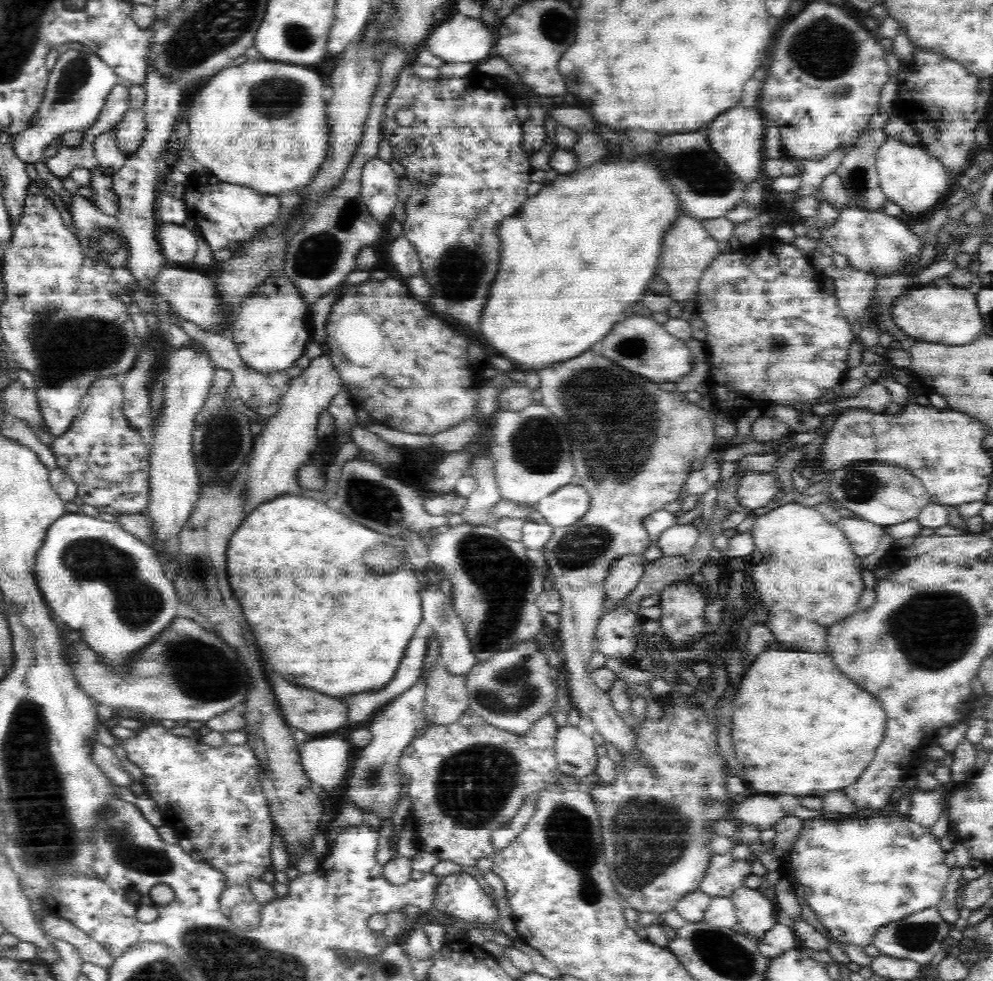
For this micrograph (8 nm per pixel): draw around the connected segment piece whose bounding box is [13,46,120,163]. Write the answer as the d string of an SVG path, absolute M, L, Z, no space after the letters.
M72 46L67 52L60 55L49 74L49 79L44 91L44 96L40 101L39 107L30 120L28 128L15 136L13 142L14 152L20 160L25 163L36 163L44 157L44 150L54 144L58 138L61 138L67 131L86 131L89 130L101 116L106 99L110 91L120 82L120 78L114 72L114 68L106 64L102 58L91 53L85 47Z

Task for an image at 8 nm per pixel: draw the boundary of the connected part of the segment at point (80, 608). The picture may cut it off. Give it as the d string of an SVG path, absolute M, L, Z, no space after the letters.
M83 512L66 513L64 516L60 516L50 528L46 534L46 539L42 548L38 550L36 554L36 564L34 564L34 575L36 575L36 581L38 581L38 587L41 588L41 592L45 597L46 603L51 608L51 611L58 618L58 622L63 627L69 627L72 630L78 630L82 641L85 642L94 652L99 655L101 661L115 670L124 670L124 668L130 668L138 650L142 650L144 646L148 646L164 628L170 626L170 622L178 616L178 606L181 602L177 596L177 588L174 587L174 583L166 576L164 572L164 564L156 554L154 548L151 545L142 542L136 536L126 532L120 523L105 522L100 517L90 518L90 516L84 515Z

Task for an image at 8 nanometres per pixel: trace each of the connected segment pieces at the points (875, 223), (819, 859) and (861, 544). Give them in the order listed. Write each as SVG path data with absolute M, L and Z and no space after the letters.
M844 207L833 223L821 230L821 238L835 252L847 257L849 267L868 274L878 273L880 277L904 274L901 271L907 262L916 255L919 257L923 249L920 235L914 234L899 217L858 207Z
M890 814L886 816L866 817L861 819L825 819L816 818L805 820L804 826L798 835L798 840L794 842L792 850L788 852L786 862L790 863L792 873L794 873L794 884L799 894L806 898L808 906L820 918L822 924L829 930L828 937L833 937L838 942L846 942L848 945L858 945L858 947L866 947L872 945L872 938L878 927L882 925L900 920L905 916L920 912L925 908L935 907L938 901L942 898L948 876L950 876L950 867L944 862L944 850L940 847L937 838L932 835L930 827L921 826L920 824L910 821L908 817L903 817L900 814Z
M851 515L850 518L844 518L843 516L837 526L850 540L854 554L861 558L876 552L882 542L883 527L867 522L863 518Z

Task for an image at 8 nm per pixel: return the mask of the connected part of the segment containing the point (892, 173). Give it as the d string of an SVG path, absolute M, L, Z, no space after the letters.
M888 138L875 156L875 165L880 177L880 186L887 199L908 213L920 215L934 208L945 197L951 184L946 167L922 146Z

